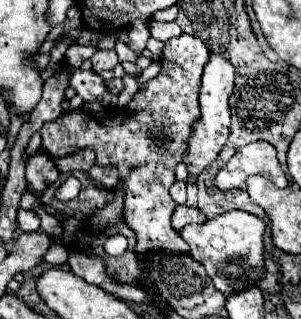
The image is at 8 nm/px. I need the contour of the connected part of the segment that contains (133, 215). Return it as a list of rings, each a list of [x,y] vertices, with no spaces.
[[[179,35],[169,39],[163,47],[163,69],[157,77],[147,81],[127,103],[127,107],[111,107],[105,119],[77,109],[67,111],[59,119],[41,127],[43,149],[53,157],[67,157],[81,149],[93,149],[97,167],[113,167],[119,173],[123,189],[123,219],[137,235],[135,251],[149,253],[167,249],[171,253],[189,253],[187,243],[171,227],[175,201],[171,201],[169,187],[175,181],[175,165],[187,153],[187,137],[191,125],[199,121],[199,87],[203,65],[209,49],[195,35]]]

